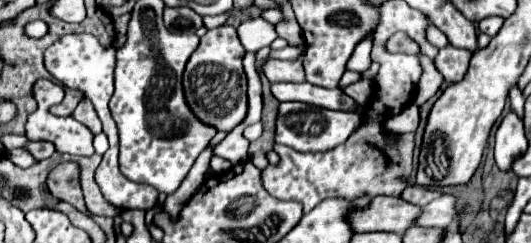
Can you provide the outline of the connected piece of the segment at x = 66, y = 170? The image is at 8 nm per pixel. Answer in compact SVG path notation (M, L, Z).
M74 161L60 163L48 177L48 189L56 199L74 205L78 211L88 213L80 191L80 165Z

